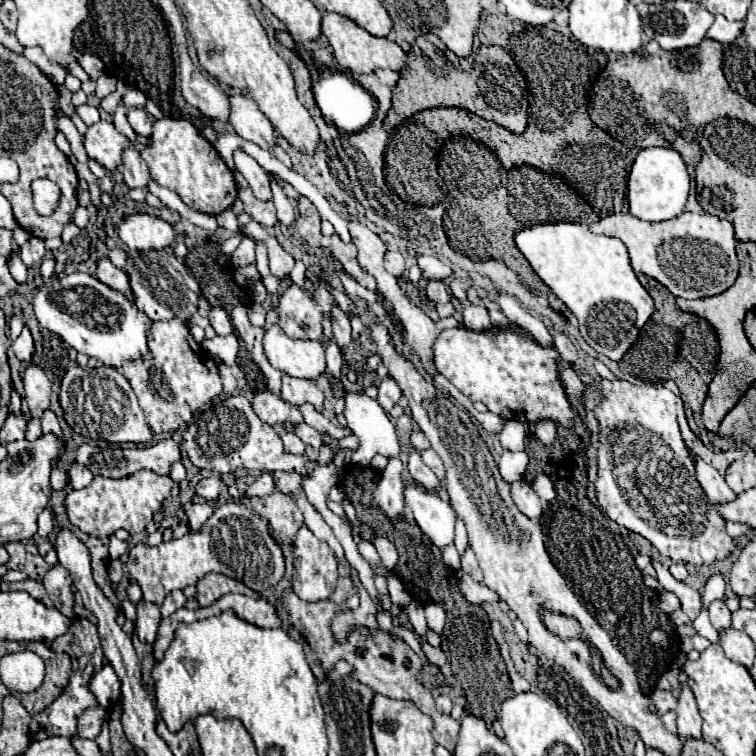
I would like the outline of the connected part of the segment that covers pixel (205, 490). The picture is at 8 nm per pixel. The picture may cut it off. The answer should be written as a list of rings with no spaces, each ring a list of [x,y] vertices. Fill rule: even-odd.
[[[205,478],[197,486],[197,494],[209,502],[215,502],[219,496],[219,484],[221,484],[221,480],[217,480],[217,478]]]

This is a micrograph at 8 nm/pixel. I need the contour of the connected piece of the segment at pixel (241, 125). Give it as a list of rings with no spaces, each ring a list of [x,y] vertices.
[[[227,88],[227,96],[229,96],[229,108],[231,108],[229,124],[233,126],[233,130],[241,138],[251,140],[265,150],[271,150],[277,144],[275,142],[277,132],[273,130],[267,116],[259,110],[257,102],[247,98],[241,90],[235,90],[235,88]]]

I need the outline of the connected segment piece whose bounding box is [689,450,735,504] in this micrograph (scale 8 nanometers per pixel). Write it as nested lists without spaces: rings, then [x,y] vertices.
[[[689,450],[689,454],[691,454],[693,462],[695,462],[695,476],[697,476],[701,488],[705,490],[705,494],[709,496],[709,500],[715,502],[715,504],[717,502],[731,502],[731,500],[735,500],[735,492],[727,486],[725,478],[711,464],[701,460],[695,452]]]

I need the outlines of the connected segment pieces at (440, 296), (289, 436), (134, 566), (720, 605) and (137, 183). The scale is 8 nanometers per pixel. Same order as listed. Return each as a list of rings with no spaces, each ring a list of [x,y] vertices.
[[[429,282],[427,288],[425,288],[425,294],[427,294],[427,298],[431,298],[431,300],[437,302],[437,304],[445,304],[445,302],[449,302],[447,286],[445,286],[443,282]]]
[[[281,432],[281,440],[285,444],[285,452],[289,452],[289,454],[305,454],[305,444],[293,432]]]
[[[227,502],[217,506],[213,516],[197,532],[191,530],[183,538],[173,538],[159,546],[133,546],[129,550],[127,570],[129,580],[141,586],[143,600],[161,606],[169,592],[195,586],[209,572],[219,572],[243,582],[255,592],[263,592],[283,578],[285,562],[279,544],[269,534],[267,522],[263,522],[249,506]]]
[[[713,600],[707,610],[709,610],[709,618],[711,618],[711,624],[715,626],[715,630],[723,630],[723,628],[731,626],[731,612],[723,600]]]
[[[125,150],[123,154],[123,176],[125,176],[125,184],[129,188],[147,188],[151,176],[147,170],[147,164],[143,162],[143,158],[139,156],[137,150]]]

